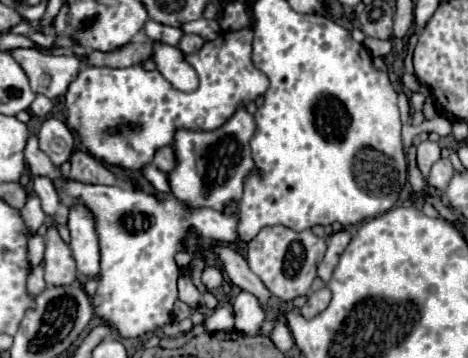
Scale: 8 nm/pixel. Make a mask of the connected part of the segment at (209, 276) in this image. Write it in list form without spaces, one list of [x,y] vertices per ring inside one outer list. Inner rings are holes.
[[[206,267],[206,269],[202,271],[202,283],[204,283],[204,287],[206,287],[208,291],[220,287],[222,281],[224,281],[224,275],[222,275],[222,271],[220,271],[218,267]]]

